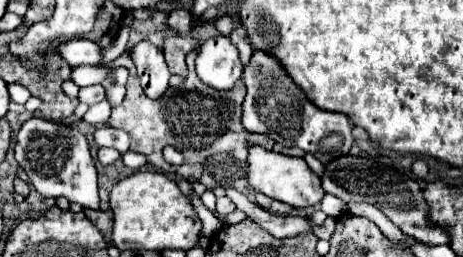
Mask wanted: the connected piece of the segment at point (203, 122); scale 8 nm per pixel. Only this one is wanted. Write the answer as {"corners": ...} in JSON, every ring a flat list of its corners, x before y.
{"corners":[[196,51,188,55,188,79,184,79,182,83,184,87,182,89,170,87,160,97,162,101,146,97,146,93,140,87,138,75,130,73,128,85,126,85,128,89,126,99,118,107,112,107,112,115,108,119,112,127,122,129,130,135,132,151,146,155,148,163,162,169,164,173,166,173,166,163,162,157,162,149,166,147,166,141,212,141,210,145,182,149,184,163,174,167,174,173,178,173,184,179,200,179,204,161,210,155,228,153,228,149,242,149,242,159,246,161,246,145,262,145,266,149,272,149,274,145,274,141,268,135,250,133,242,127,242,103,246,95,246,85,238,81,232,89,224,91,220,97,212,97,208,91,214,91,214,89,210,89,198,79,194,71,194,59,196,59]]}

